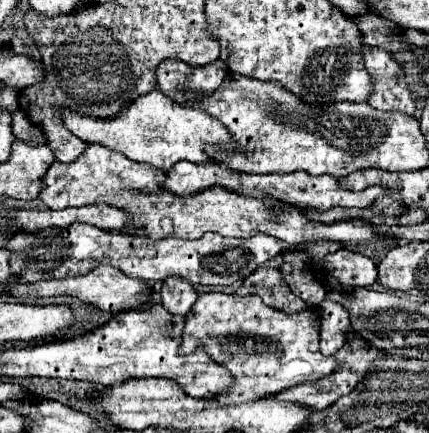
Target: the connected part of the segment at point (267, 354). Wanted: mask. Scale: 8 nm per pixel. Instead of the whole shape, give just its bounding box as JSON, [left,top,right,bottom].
[181,292,339,404]

